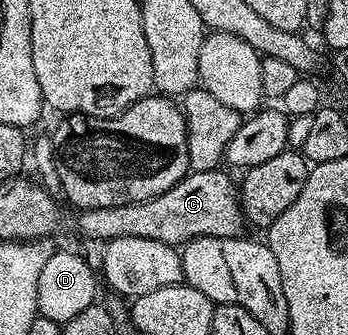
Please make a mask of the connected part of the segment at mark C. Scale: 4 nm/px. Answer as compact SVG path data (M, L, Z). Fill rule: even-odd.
M210 169L200 173L191 171L182 177L169 191L157 195L148 201L139 201L136 205L121 207L101 207L84 209L78 214L79 229L91 241L106 243L122 237L148 237L165 242L166 245L182 247L198 237L237 237L244 232L245 218L243 208L239 205L239 191L236 182L230 181L219 169Z

